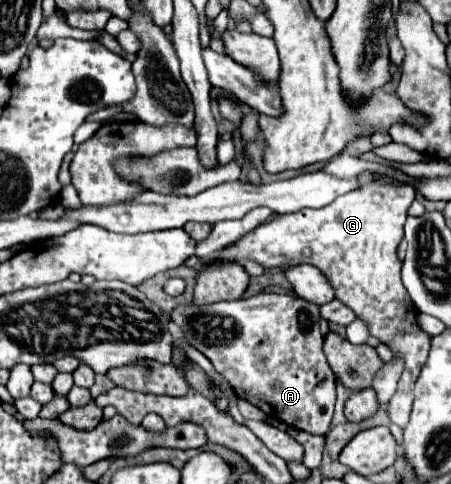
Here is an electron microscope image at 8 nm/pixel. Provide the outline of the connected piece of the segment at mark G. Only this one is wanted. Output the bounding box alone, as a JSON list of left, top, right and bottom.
[200,171,430,427]

